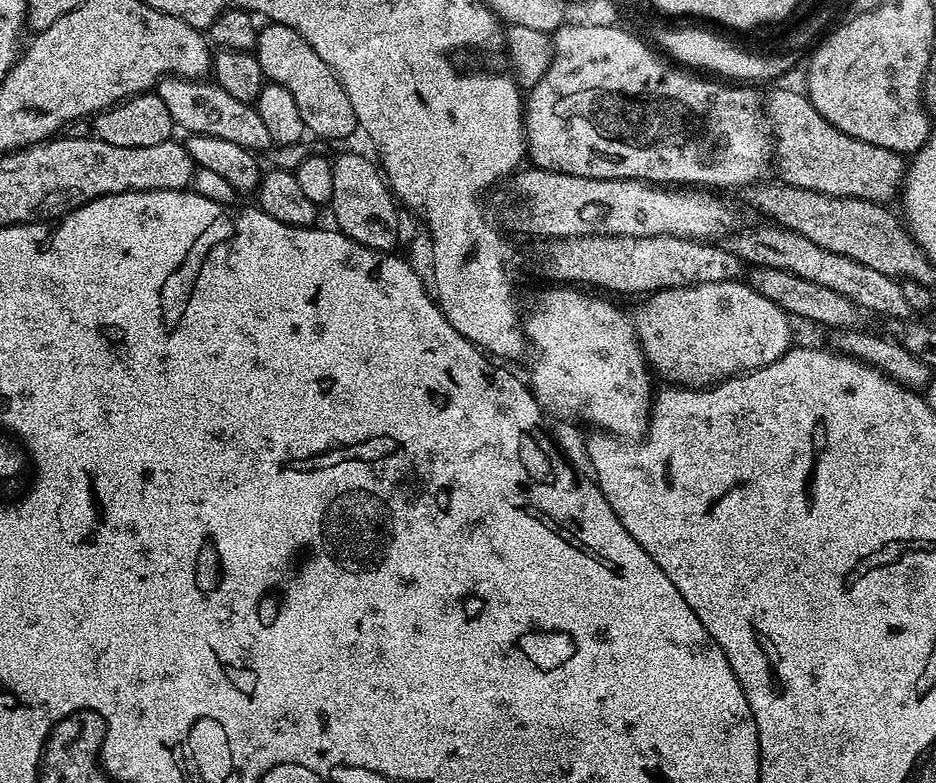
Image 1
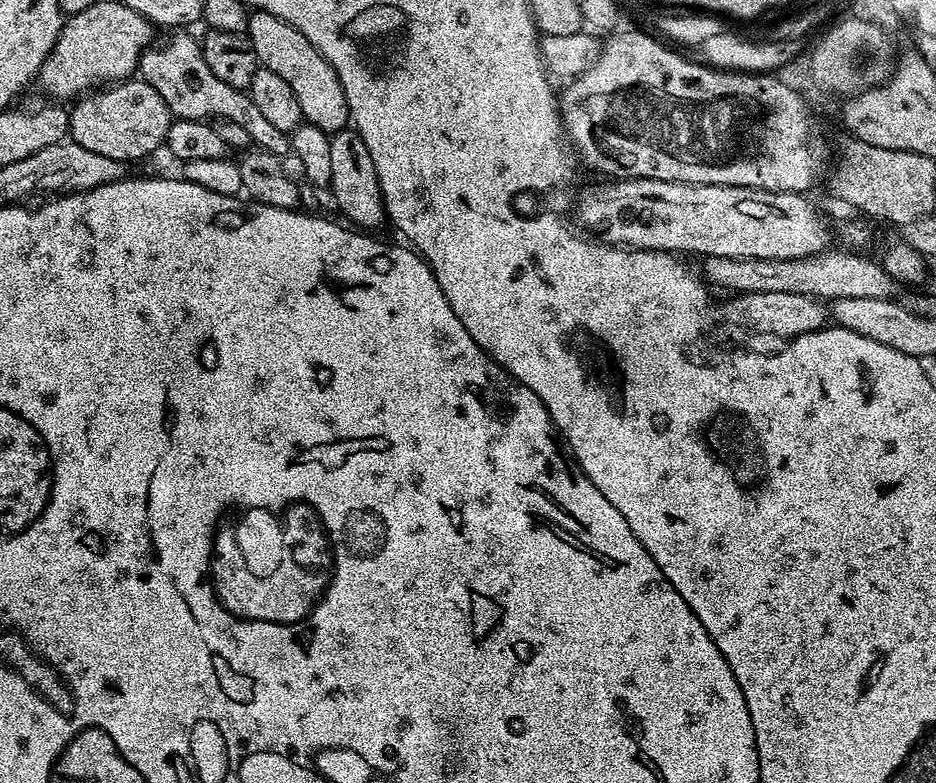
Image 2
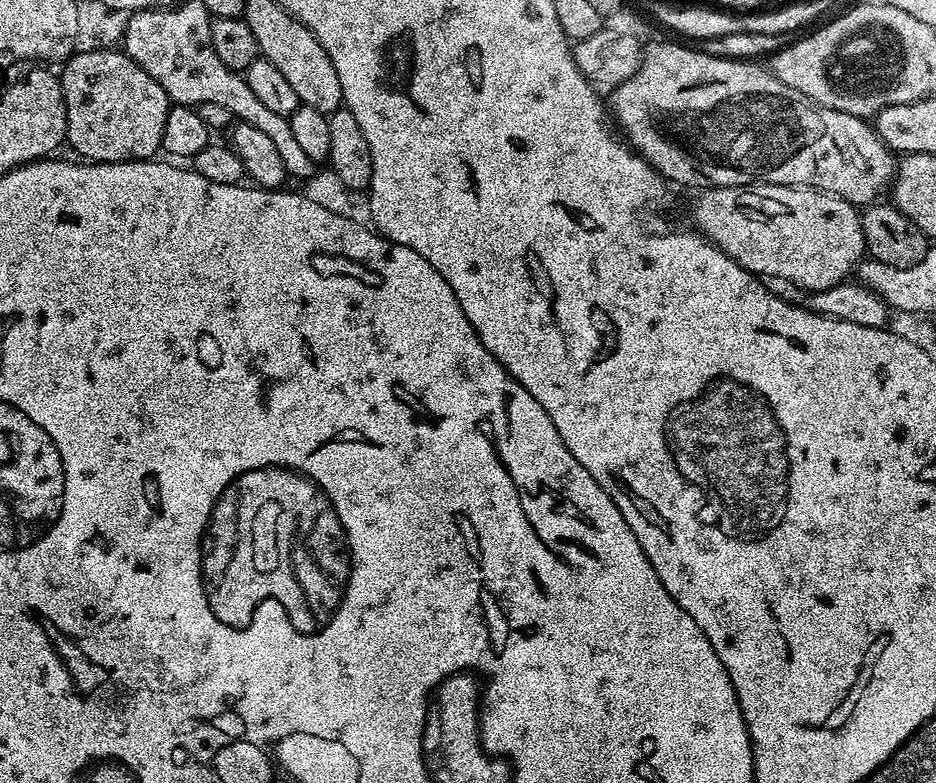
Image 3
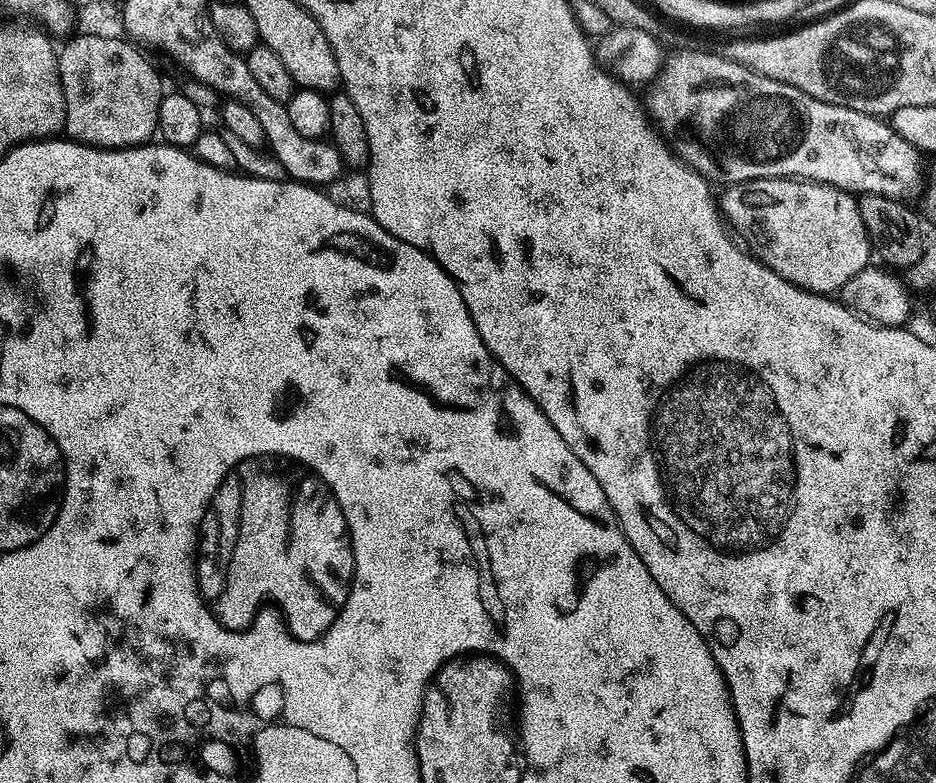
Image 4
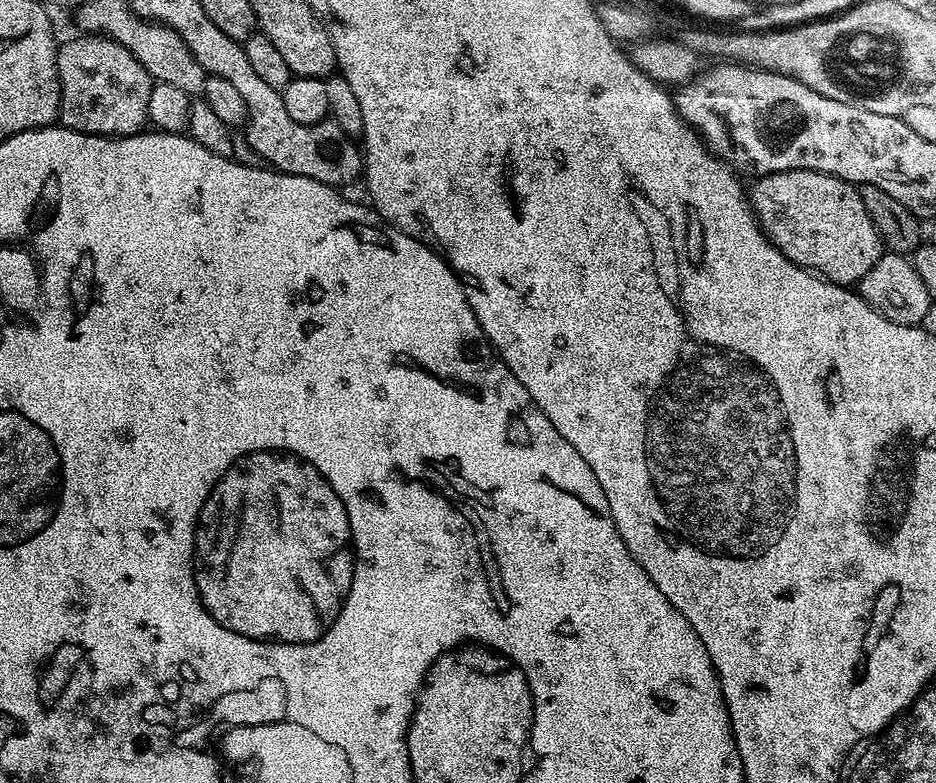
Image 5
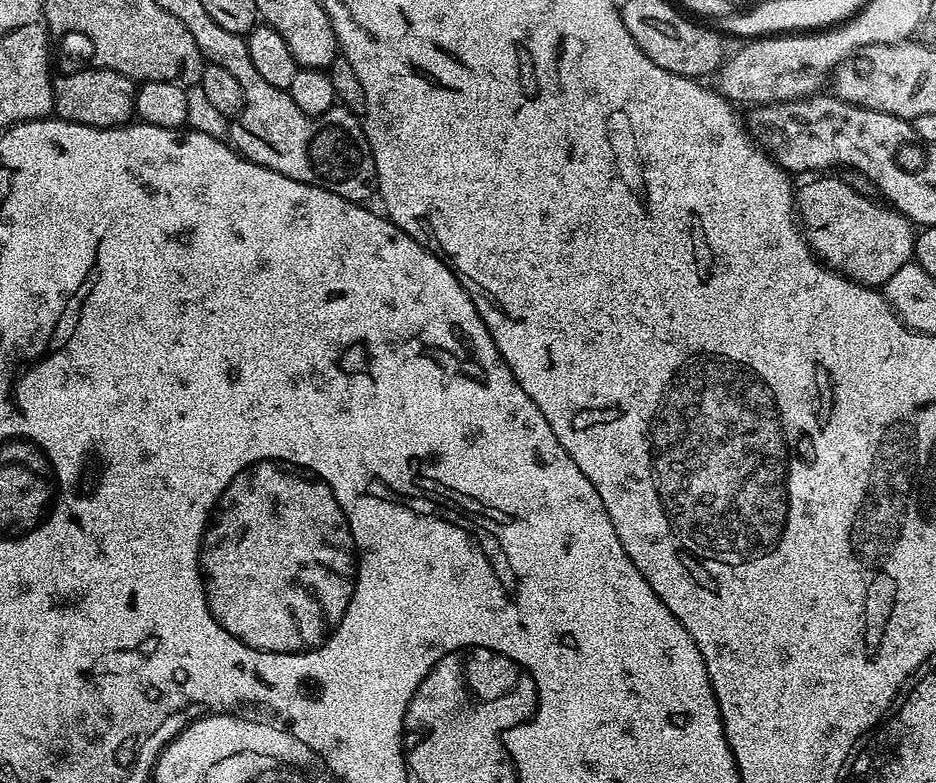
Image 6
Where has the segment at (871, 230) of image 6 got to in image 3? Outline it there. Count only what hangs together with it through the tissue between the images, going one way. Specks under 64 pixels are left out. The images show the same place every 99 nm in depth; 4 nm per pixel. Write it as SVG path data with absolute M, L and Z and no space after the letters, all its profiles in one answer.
M795 184L706 188L697 196L692 208L695 231L754 276L785 280L811 294L845 283L865 259L861 213L841 196Z

